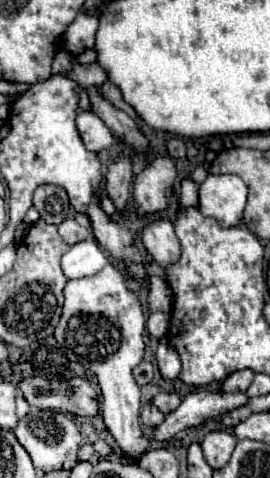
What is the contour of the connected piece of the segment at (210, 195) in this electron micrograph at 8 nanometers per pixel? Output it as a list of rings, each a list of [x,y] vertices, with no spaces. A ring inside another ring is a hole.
[[[208,174],[200,184],[200,212],[216,218],[220,226],[238,226],[246,208],[248,188],[236,174]]]

